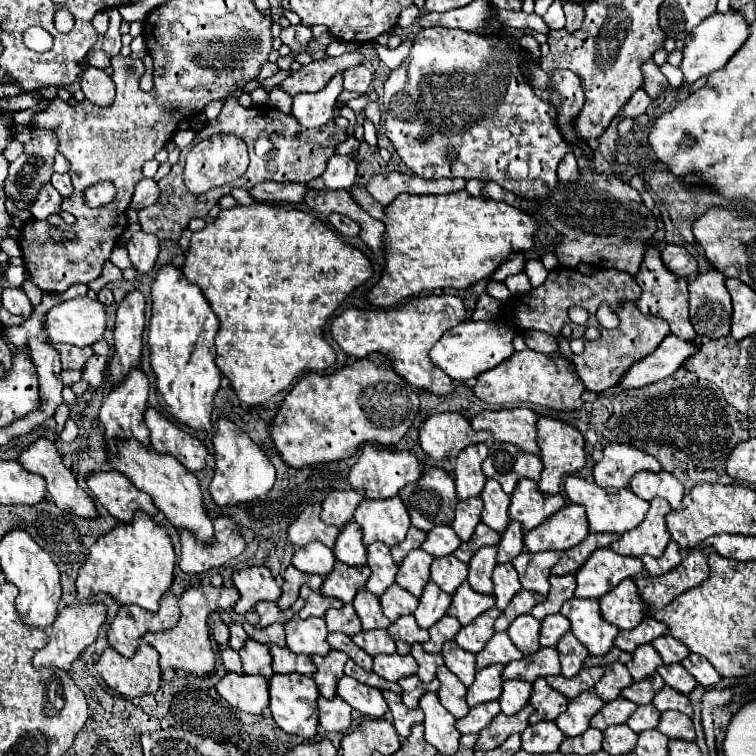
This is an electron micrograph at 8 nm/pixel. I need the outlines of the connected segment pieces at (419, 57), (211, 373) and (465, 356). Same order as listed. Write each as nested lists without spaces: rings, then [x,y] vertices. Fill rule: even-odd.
[[[435,26],[435,28],[425,28],[415,36],[409,56],[385,80],[381,116],[383,116],[383,122],[385,122],[385,134],[393,142],[395,152],[405,162],[405,166],[411,168],[419,178],[427,178],[427,180],[429,178],[435,178],[435,180],[437,178],[465,178],[465,180],[483,178],[483,180],[493,180],[499,186],[503,186],[505,190],[509,190],[509,192],[513,192],[521,198],[527,198],[527,200],[537,200],[537,198],[543,200],[555,190],[555,186],[557,186],[557,166],[563,162],[563,156],[569,150],[555,124],[541,124],[541,134],[539,132],[533,134],[535,126],[539,128],[539,124],[535,124],[535,120],[539,120],[535,116],[539,116],[539,114],[533,114],[533,88],[529,88],[529,84],[521,76],[521,70],[517,70],[517,62],[513,62],[513,54],[509,54],[509,46],[505,46],[505,42],[501,42],[499,38],[489,38],[489,36],[481,36],[481,34],[465,32],[465,30],[449,30],[449,28]]]
[[[165,264],[159,268],[151,288],[153,316],[149,324],[151,366],[157,376],[159,404],[183,424],[195,430],[211,430],[213,396],[221,384],[221,370],[215,364],[215,334],[219,318],[205,300],[201,288],[191,284],[183,270]]]
[[[463,322],[457,324],[453,330],[447,330],[441,340],[433,346],[431,360],[445,370],[447,376],[467,382],[477,378],[477,374],[483,374],[487,370],[491,370],[493,366],[499,366],[501,362],[509,360],[515,354],[513,348],[513,338],[515,338],[515,330],[513,326],[505,324],[505,322]]]

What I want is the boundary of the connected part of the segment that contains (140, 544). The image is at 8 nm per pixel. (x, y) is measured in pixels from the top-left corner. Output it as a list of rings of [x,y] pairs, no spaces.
[[[137,512],[133,522],[121,522],[97,538],[87,562],[79,568],[77,596],[85,600],[97,592],[109,592],[119,604],[139,604],[149,612],[157,612],[159,598],[173,584],[175,562],[169,530],[159,526],[147,512]]]

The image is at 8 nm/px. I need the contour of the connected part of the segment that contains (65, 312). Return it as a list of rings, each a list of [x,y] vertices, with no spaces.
[[[77,296],[47,312],[45,332],[51,342],[65,342],[73,346],[91,346],[103,338],[105,306],[89,296]]]

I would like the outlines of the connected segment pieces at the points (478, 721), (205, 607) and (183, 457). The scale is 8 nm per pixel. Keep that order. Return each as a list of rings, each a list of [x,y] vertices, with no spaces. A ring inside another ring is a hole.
[[[497,700],[479,704],[479,706],[473,706],[465,718],[461,718],[461,720],[455,722],[455,728],[457,728],[461,734],[465,734],[465,732],[477,734],[477,732],[483,730],[485,726],[489,726],[489,722],[493,720],[493,716],[497,716],[499,712],[501,712],[501,708],[499,708],[499,702],[497,702]]]
[[[199,584],[199,586],[187,586],[185,594],[181,594],[179,598],[179,606],[181,606],[181,620],[165,630],[165,632],[147,632],[143,636],[145,642],[149,642],[157,652],[159,652],[159,666],[165,668],[173,668],[173,670],[185,670],[187,674],[195,674],[195,676],[205,676],[213,672],[213,664],[215,664],[215,652],[211,648],[211,636],[207,630],[207,616],[215,610],[229,610],[235,606],[235,602],[239,600],[239,592],[235,588],[217,588],[211,584]]]
[[[147,408],[145,424],[151,432],[151,446],[157,452],[175,456],[189,472],[197,472],[205,468],[207,448],[199,438],[189,436],[185,430],[175,426],[155,408]]]

